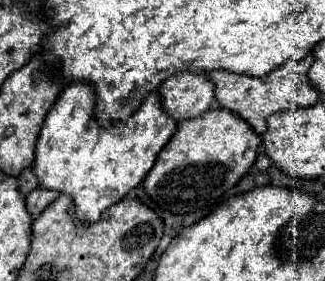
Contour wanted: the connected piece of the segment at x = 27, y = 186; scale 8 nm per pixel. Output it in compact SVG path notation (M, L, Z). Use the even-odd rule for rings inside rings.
M28 166L28 170L24 170L24 174L20 174L20 192L26 196L26 194L30 194L36 186L38 186L38 178L36 178L36 174L34 174L34 168Z

